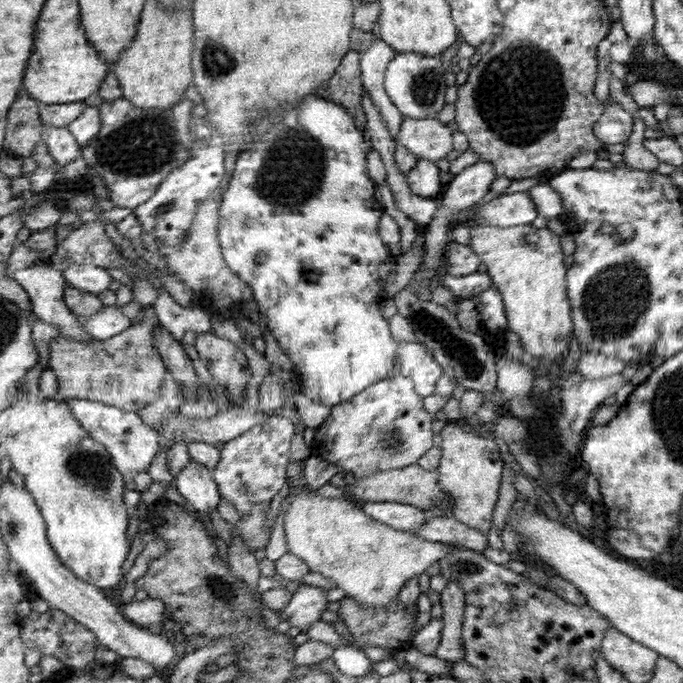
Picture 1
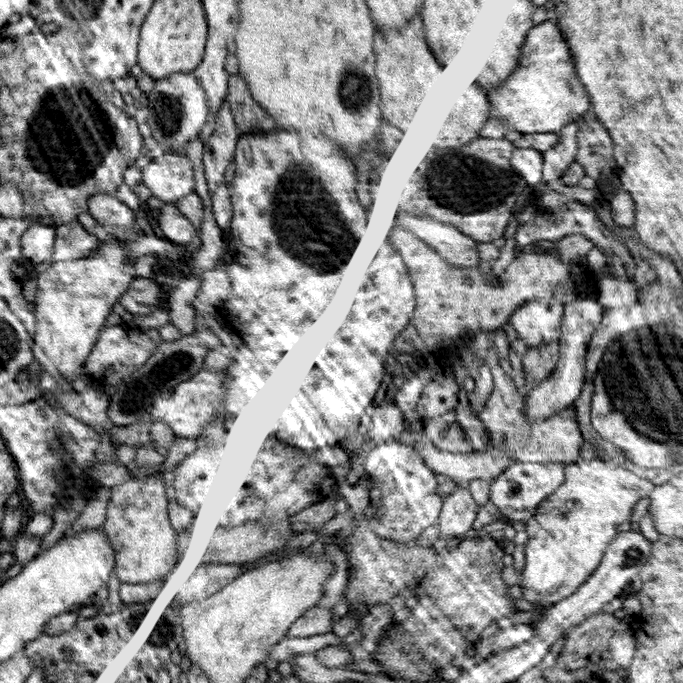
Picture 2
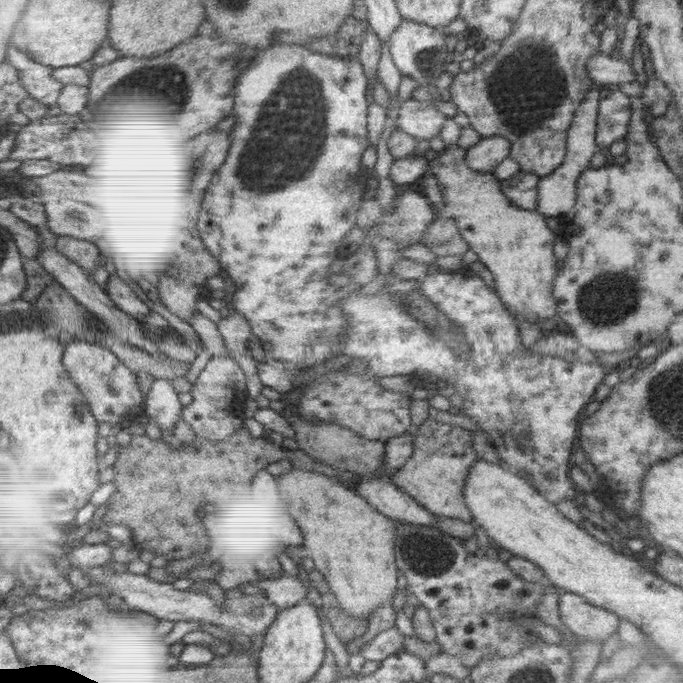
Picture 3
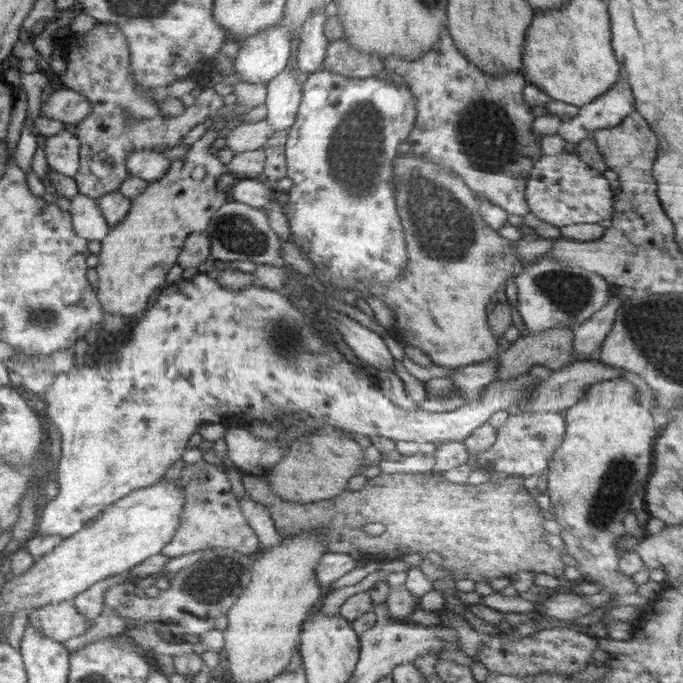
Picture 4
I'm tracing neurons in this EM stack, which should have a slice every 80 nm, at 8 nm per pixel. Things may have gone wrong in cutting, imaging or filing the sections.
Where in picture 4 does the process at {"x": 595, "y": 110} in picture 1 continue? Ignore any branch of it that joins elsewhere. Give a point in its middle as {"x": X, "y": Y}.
{"x": 124, "y": 121}

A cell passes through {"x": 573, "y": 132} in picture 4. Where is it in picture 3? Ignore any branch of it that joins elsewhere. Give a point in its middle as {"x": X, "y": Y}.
{"x": 37, "y": 78}

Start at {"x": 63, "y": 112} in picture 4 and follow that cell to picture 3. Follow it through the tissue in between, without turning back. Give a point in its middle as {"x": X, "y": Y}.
{"x": 602, "y": 70}

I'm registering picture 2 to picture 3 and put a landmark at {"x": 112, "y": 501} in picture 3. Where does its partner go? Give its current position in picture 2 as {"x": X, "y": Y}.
{"x": 510, "y": 588}

